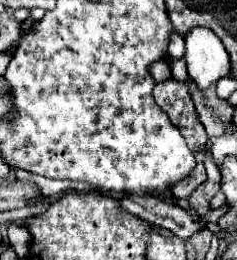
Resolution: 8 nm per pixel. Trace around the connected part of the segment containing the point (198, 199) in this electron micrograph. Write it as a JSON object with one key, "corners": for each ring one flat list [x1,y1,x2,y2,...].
{"corners":[[207,151,207,159,205,159,205,169,207,169,207,181,201,183,189,197,191,201,191,211,197,215,205,215,209,213,209,201,211,197,219,191,219,169,213,167,215,163,211,161,211,153]]}

